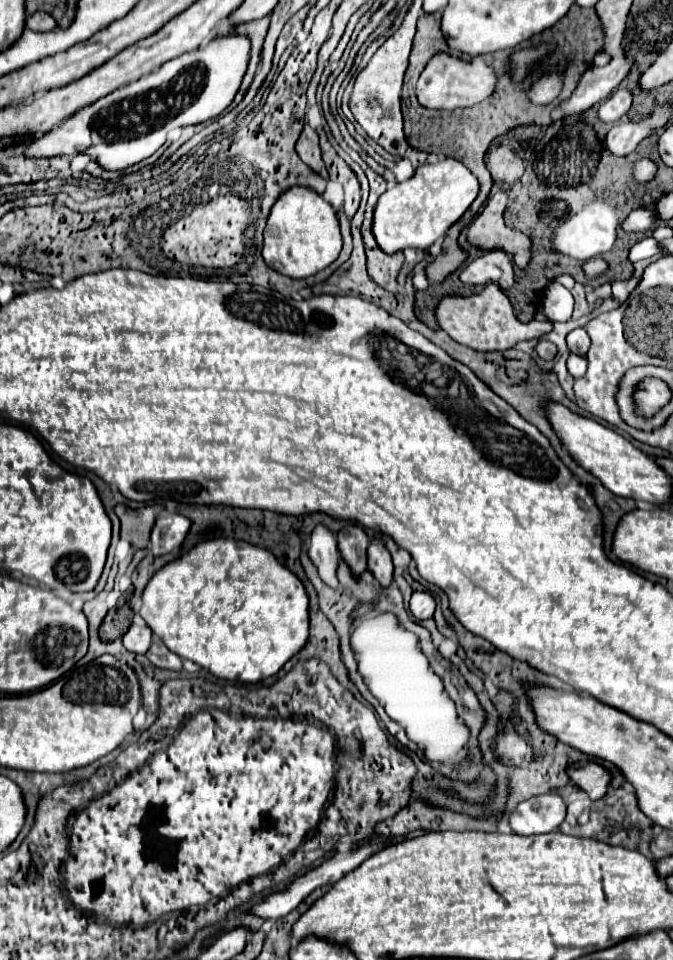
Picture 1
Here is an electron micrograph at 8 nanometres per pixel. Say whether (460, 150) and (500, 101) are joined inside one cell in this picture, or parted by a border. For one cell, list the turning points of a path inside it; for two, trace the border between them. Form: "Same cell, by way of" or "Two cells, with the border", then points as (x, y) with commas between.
Same cell, by way of (492, 123)

